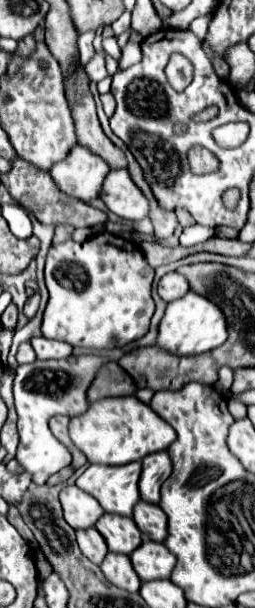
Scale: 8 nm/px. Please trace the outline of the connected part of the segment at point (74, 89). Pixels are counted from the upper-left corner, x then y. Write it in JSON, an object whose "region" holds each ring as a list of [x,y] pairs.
{"region":[[[64,74],[64,84],[80,146],[98,154],[112,170],[126,168],[128,160],[124,152],[116,144],[112,144],[112,140],[104,134],[100,126],[94,100],[88,90],[86,74]]]}

